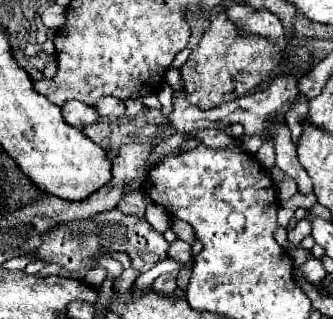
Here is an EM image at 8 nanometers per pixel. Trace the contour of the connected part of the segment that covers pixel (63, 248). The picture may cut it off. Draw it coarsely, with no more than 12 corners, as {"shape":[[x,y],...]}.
{"shape":[[118,210],[68,222],[38,258],[90,270],[98,248],[126,252],[146,272],[170,244],[146,218]]}

